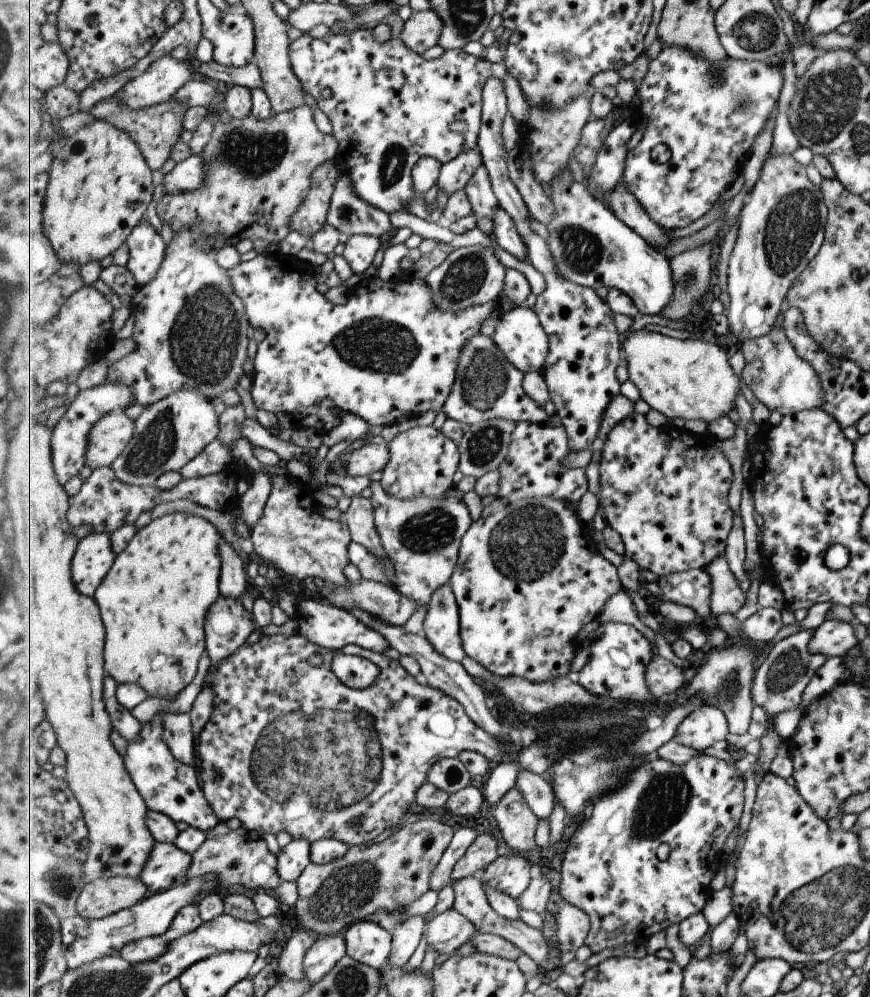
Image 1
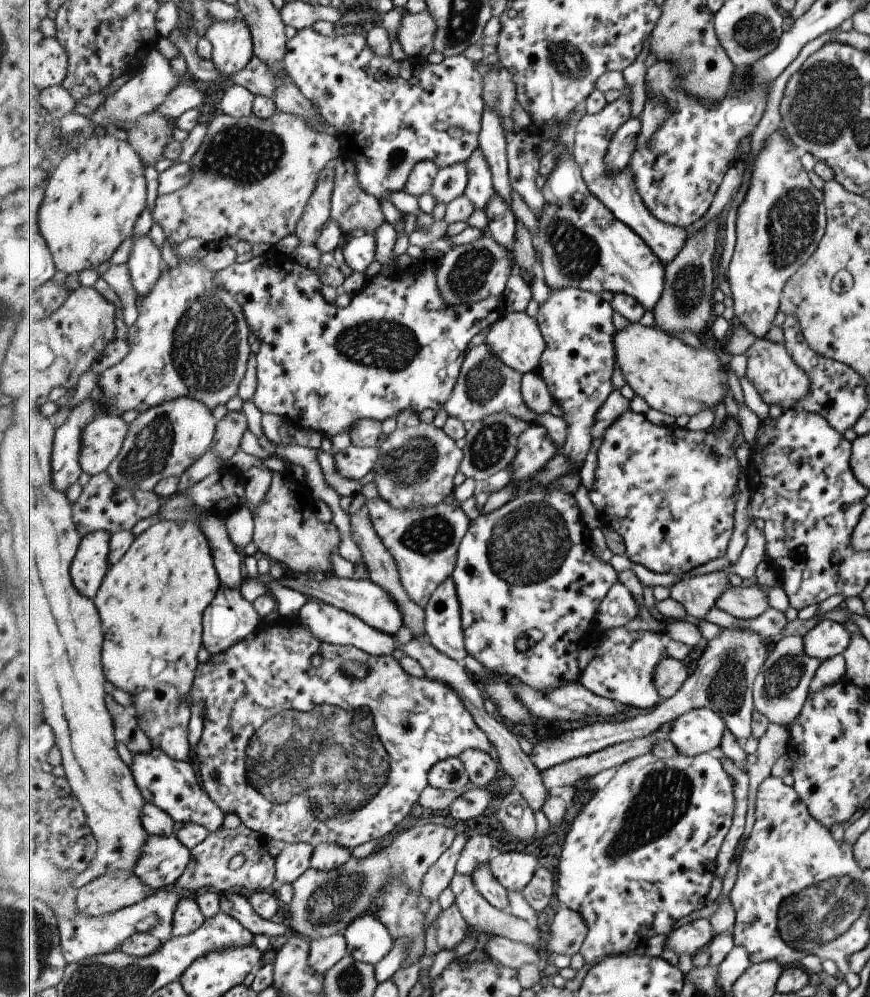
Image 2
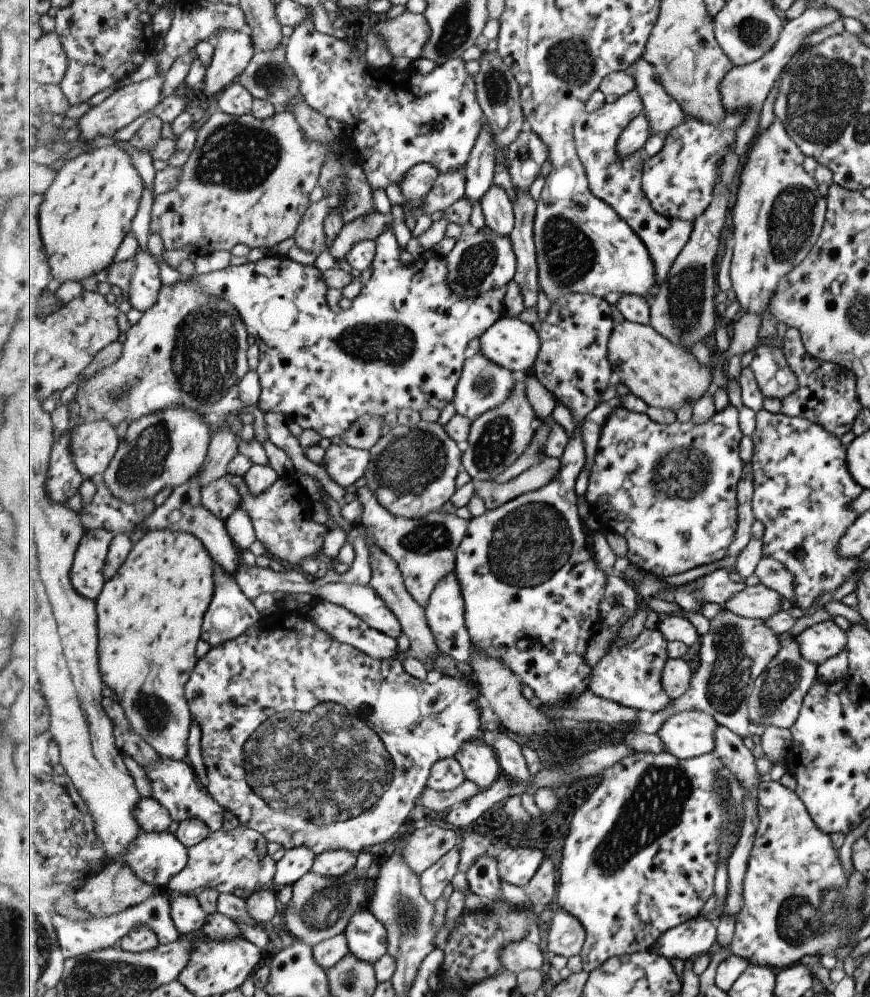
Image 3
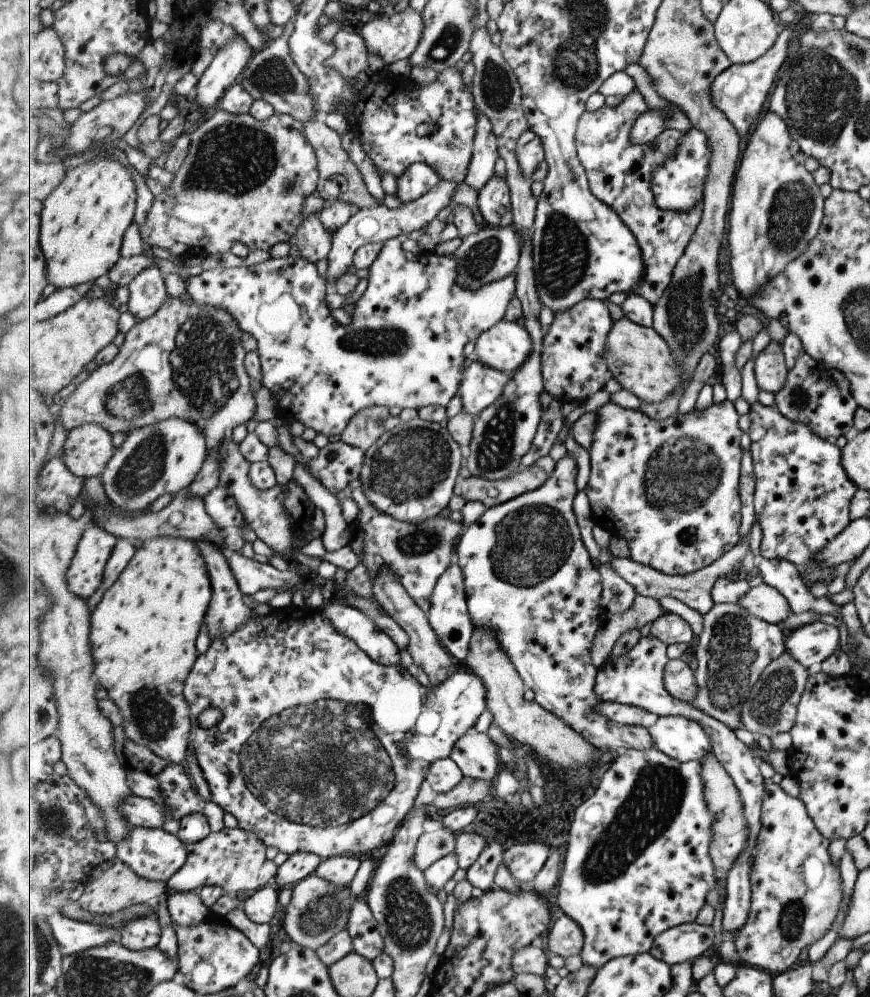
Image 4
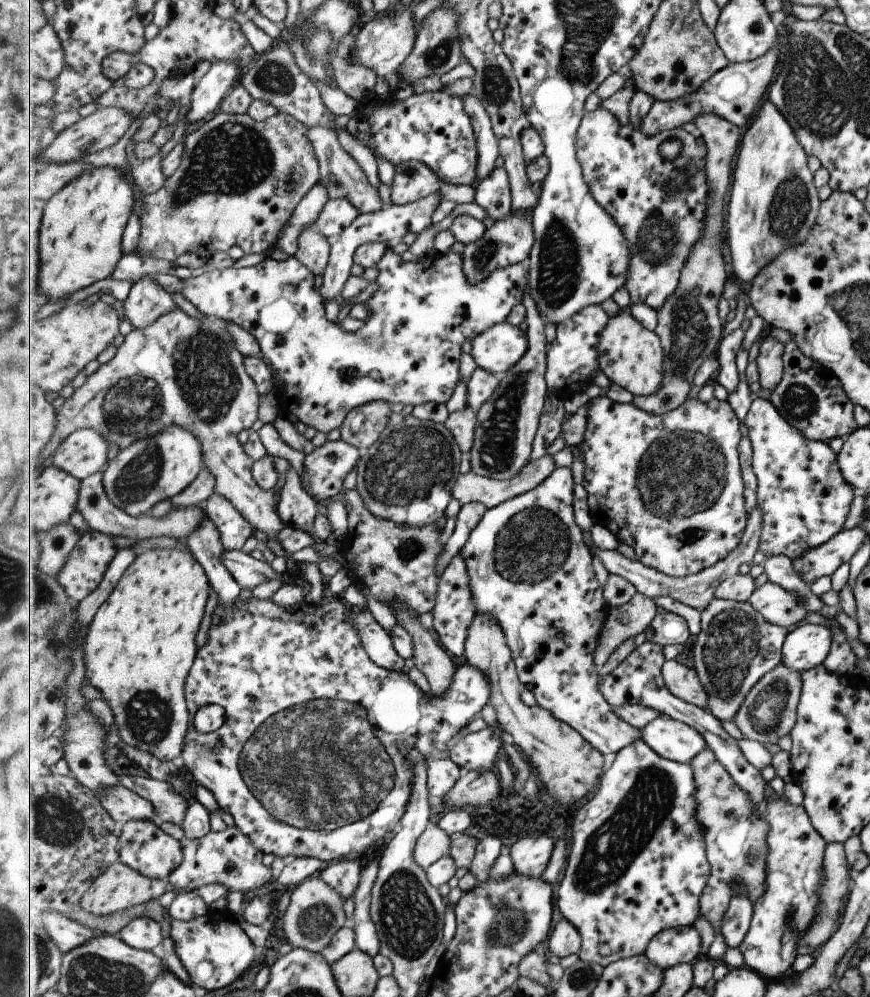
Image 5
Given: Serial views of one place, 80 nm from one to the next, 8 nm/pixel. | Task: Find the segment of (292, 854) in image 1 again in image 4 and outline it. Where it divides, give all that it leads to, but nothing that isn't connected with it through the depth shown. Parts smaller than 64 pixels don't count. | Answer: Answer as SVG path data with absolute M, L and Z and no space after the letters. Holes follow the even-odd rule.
M295 853L290 855L288 860L278 868L276 882L280 888L292 888L304 878L315 874L322 862L322 858L316 854Z

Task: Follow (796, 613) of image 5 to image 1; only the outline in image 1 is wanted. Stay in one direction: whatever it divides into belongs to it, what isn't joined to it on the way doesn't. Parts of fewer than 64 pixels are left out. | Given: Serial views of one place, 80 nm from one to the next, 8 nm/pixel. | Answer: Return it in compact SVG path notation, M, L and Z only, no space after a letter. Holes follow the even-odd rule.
M725 556L716 558L705 570L712 578L712 612L716 617L723 613L737 614L745 602L747 594L737 584L728 560Z

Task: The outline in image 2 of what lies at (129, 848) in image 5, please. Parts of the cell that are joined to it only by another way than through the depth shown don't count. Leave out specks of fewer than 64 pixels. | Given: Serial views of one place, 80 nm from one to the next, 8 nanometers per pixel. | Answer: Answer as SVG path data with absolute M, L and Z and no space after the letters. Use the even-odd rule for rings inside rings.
M176 834L150 835L133 871L158 891L175 886L190 862L190 848Z

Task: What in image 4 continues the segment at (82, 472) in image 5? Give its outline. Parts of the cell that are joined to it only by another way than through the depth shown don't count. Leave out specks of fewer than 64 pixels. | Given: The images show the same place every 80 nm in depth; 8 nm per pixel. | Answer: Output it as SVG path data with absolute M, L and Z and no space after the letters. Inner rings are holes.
M99 424L81 425L75 430L70 430L67 435L62 435L58 446L71 472L84 479L102 474L117 450L113 448L111 433Z

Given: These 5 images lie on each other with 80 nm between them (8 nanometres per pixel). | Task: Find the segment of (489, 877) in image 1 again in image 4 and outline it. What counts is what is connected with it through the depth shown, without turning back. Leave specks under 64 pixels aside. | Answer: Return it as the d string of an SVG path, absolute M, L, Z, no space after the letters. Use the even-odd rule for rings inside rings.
M545 842L517 843L504 853L504 862L522 885L530 885L543 870L552 848Z

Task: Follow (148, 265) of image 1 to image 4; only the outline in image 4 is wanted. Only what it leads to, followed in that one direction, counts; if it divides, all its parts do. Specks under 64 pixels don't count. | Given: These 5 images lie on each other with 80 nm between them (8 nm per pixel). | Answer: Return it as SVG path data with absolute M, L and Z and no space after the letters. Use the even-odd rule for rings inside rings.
M148 268L129 286L128 312L133 318L144 321L152 317L169 297L159 268Z

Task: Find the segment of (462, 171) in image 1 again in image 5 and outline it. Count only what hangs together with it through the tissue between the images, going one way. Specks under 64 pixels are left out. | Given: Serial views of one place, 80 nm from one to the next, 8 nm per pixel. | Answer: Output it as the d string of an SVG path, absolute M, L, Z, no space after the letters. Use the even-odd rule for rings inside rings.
M431 193L428 197L422 198L413 204L395 205L381 209L379 212L371 214L360 214L351 226L348 226L341 236L332 241L332 249L330 252L330 261L328 262L325 274L322 276L323 283L320 287L320 293L325 302L329 300L339 301L346 282L351 276L351 268L353 268L355 251L365 243L386 242L393 244L399 241L405 234L414 232L419 234L427 227L431 226L431 216L439 206L441 196L437 193Z

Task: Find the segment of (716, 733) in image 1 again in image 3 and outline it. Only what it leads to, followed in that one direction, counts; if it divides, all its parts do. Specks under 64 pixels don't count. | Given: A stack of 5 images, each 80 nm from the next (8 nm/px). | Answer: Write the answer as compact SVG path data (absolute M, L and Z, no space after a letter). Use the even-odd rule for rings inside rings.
M683 711L673 715L658 730L666 750L682 760L691 760L716 750L718 722L701 711Z

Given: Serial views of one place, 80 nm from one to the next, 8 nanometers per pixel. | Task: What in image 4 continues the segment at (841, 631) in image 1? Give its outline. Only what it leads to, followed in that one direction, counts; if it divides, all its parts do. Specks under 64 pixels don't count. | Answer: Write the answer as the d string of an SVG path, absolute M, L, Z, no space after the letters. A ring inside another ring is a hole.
M819 622L798 626L786 635L787 654L791 654L794 661L805 668L813 662L823 662L837 646L837 629Z

